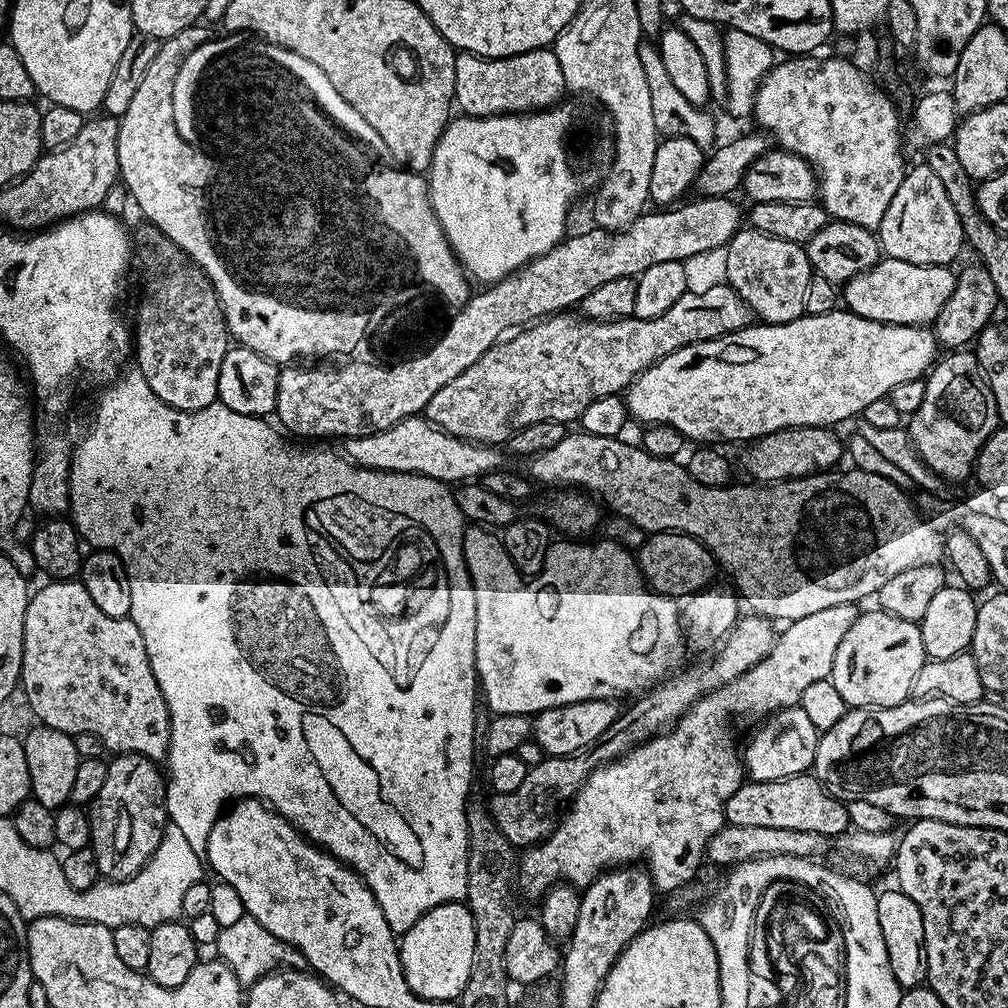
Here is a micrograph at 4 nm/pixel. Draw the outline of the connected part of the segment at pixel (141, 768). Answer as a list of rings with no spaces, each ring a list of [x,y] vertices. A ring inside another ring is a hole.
[[[121,752],[108,760],[106,782],[87,809],[96,871],[105,881],[128,880],[158,850],[166,827],[166,776],[161,765],[137,752]]]

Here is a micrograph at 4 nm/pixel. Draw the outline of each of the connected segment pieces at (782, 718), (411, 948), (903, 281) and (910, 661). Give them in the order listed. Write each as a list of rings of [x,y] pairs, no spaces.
[[[798,706],[783,708],[767,717],[757,728],[760,729],[753,734],[752,741],[742,748],[744,767],[752,780],[785,780],[791,776],[803,776],[811,769],[818,733],[814,722],[806,718],[806,710]]]
[[[467,903],[443,904],[432,908],[422,914],[422,918],[418,918],[418,922],[410,926],[410,930],[403,932],[398,943],[402,970],[414,994],[427,1000],[456,1000],[464,993],[464,987],[470,978],[470,966],[474,966],[474,918]]]
[[[881,258],[870,270],[850,278],[843,285],[842,300],[855,316],[887,324],[928,326],[954,294],[957,273],[948,266],[918,266],[898,258]]]
[[[861,611],[857,615],[854,626],[846,630],[846,638],[838,642],[838,654],[834,654],[830,679],[849,708],[889,708],[903,704],[912,696],[914,678],[918,678],[918,670],[922,670],[926,659],[917,621],[875,611]]]

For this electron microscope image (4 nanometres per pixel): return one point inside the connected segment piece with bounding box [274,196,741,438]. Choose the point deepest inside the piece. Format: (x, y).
(357, 399)

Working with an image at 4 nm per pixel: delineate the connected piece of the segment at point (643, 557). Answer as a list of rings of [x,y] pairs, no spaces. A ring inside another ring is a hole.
[[[658,532],[649,535],[644,545],[638,549],[638,563],[645,584],[653,592],[673,598],[687,598],[693,592],[703,592],[713,583],[712,575],[718,572],[712,551],[701,540],[695,540],[684,532]]]

